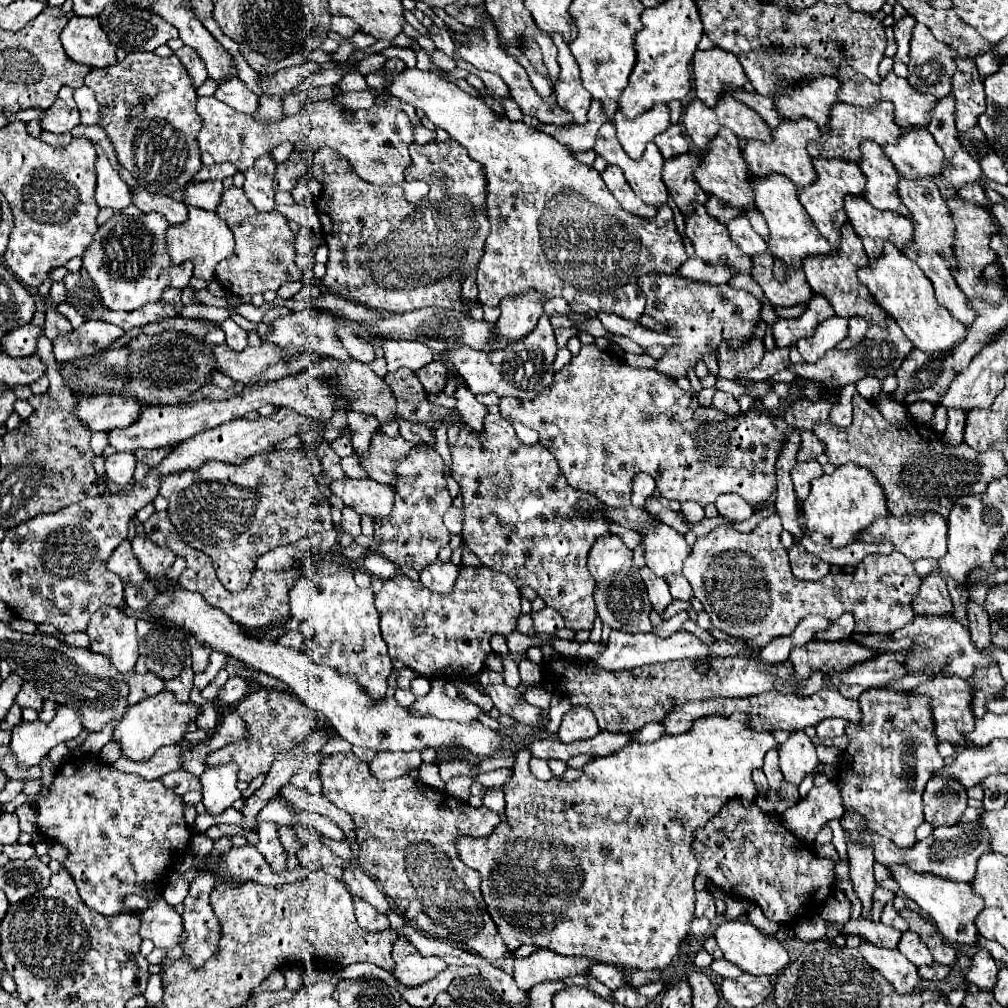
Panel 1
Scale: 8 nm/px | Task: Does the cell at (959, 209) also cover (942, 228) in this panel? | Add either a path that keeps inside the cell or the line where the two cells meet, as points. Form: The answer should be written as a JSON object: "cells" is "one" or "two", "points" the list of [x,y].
{"cells":"two","points":[[945,197],[949,214],[952,216],[953,224],[955,225],[952,249],[954,259],[957,261],[957,267],[953,270],[956,281]]}

